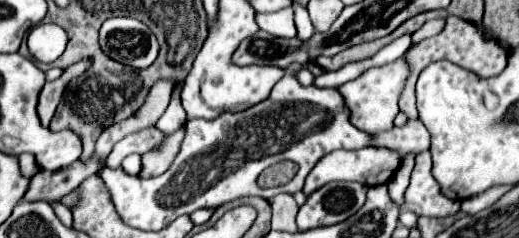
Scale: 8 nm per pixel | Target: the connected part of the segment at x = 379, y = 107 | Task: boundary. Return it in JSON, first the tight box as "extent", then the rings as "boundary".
{"extent":[339,53,411,135],"boundary":[[[405,53],[397,61],[381,65],[381,67],[373,67],[365,71],[363,75],[359,75],[357,79],[341,85],[339,93],[343,95],[345,107],[349,109],[349,121],[367,135],[379,135],[379,133],[389,131],[393,127],[395,115],[399,113],[397,101],[403,93],[409,73],[411,73],[411,65],[407,63],[407,53]]]}

